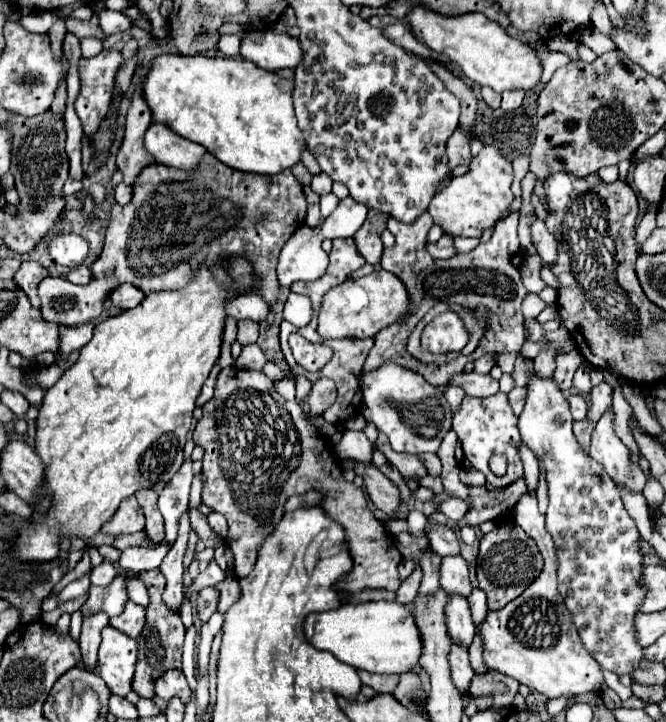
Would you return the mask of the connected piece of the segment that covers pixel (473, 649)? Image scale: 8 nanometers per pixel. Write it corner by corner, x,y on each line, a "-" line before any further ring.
474,638
474,642
470,644
470,664
472,664
474,672
486,670
484,662
482,662
482,642
480,642
480,638

